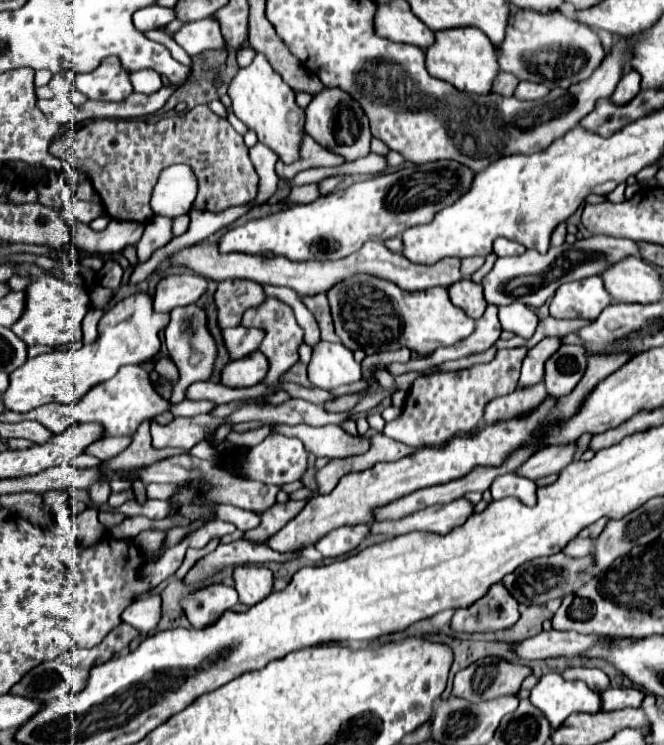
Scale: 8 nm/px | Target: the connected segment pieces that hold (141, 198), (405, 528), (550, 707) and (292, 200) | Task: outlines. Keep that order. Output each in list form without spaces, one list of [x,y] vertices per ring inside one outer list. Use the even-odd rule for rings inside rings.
[[[196,106],[186,114],[178,114],[172,118],[164,118],[156,124],[148,124],[144,120],[94,120],[86,124],[82,130],[74,134],[64,134],[56,138],[50,146],[50,154],[66,160],[70,166],[88,174],[92,186],[102,198],[104,210],[112,220],[134,220],[134,222],[148,222],[154,212],[150,208],[152,188],[156,184],[158,174],[172,166],[172,164],[188,164],[192,166],[198,178],[198,194],[194,206],[208,210],[208,212],[222,212],[230,206],[240,206],[256,198],[258,194],[258,174],[248,158],[248,146],[244,144],[242,136],[230,126],[228,120],[218,118],[208,106]]]
[[[458,498],[450,504],[436,504],[430,508],[424,508],[408,518],[396,520],[396,522],[374,522],[372,534],[388,534],[388,536],[400,536],[406,532],[434,532],[434,534],[448,534],[452,528],[462,526],[468,516],[474,512],[474,504],[466,498]]]
[[[560,674],[542,676],[540,682],[532,688],[530,700],[536,708],[540,708],[544,712],[544,716],[548,718],[552,728],[560,726],[572,712],[600,712],[600,692],[592,690],[586,682],[580,682],[580,680],[568,682]]]
[[[306,184],[306,186],[292,188],[286,200],[288,200],[288,206],[294,206],[294,204],[308,204],[308,202],[316,200],[316,196],[320,196],[316,184]]]

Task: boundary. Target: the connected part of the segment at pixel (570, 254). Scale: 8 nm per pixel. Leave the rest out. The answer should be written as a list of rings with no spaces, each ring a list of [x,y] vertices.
[[[592,236],[584,240],[584,248],[580,250],[580,240],[574,244],[562,244],[562,246],[550,246],[546,254],[538,254],[536,250],[528,250],[522,256],[510,256],[510,258],[498,258],[494,268],[482,278],[484,296],[488,304],[494,306],[508,306],[512,302],[522,302],[526,306],[542,306],[548,298],[554,296],[554,292],[566,284],[580,278],[596,276],[604,272],[608,266],[620,262],[626,256],[638,256],[636,242],[628,238],[612,238],[612,236]]]

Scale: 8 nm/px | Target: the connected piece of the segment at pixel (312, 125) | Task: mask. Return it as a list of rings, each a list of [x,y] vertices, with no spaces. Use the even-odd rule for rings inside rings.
[[[324,88],[312,98],[310,106],[306,108],[306,134],[312,136],[322,148],[340,154],[346,162],[352,162],[370,152],[372,134],[366,114],[360,112],[360,106],[356,106],[348,94],[336,88]]]

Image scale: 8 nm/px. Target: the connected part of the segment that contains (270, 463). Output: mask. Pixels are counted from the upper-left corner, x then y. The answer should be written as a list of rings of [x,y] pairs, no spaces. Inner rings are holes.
[[[268,436],[240,456],[238,464],[250,480],[282,486],[300,480],[308,466],[308,454],[298,438]]]

